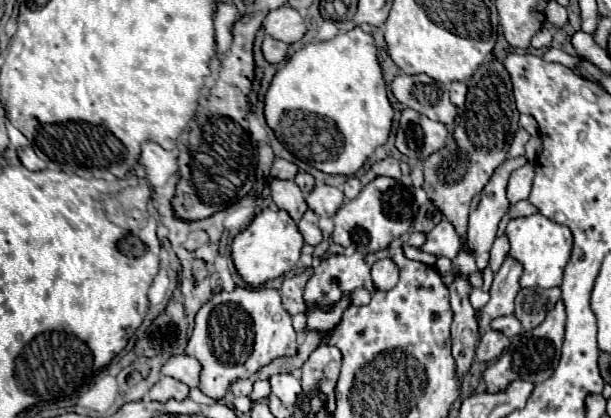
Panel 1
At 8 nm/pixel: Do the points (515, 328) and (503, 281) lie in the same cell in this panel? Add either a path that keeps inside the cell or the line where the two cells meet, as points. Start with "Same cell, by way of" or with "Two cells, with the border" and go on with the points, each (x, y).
Two cells, with the border (490, 328), (491, 323), (495, 319), (514, 314)

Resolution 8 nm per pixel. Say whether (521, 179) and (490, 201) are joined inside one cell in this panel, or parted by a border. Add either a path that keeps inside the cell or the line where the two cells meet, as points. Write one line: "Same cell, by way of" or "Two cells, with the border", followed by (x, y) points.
Two cells, with the border (512, 204), (507, 197), (509, 177), (513, 171), (520, 169), (528, 162)

